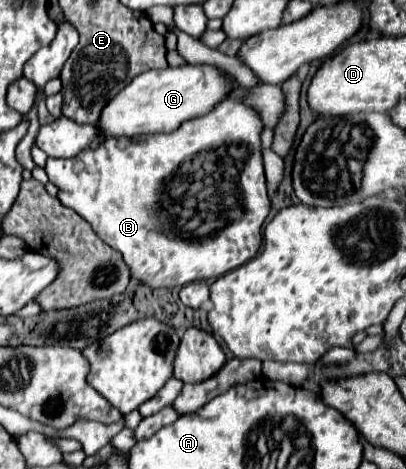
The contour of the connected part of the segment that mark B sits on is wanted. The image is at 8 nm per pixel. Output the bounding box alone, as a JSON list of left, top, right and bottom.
[45,100,269,288]

